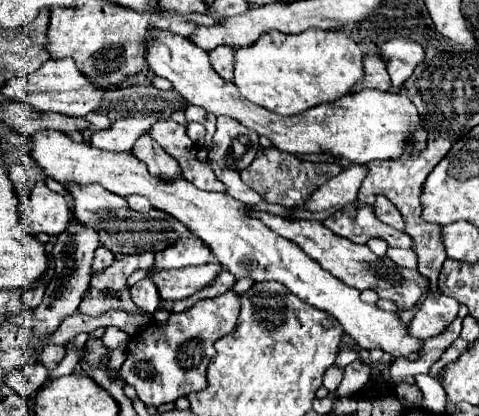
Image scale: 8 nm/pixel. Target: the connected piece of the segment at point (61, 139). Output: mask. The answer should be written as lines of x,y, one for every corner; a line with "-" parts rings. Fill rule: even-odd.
39,131
31,139
31,151
39,167
43,167
45,173
61,185
71,181
101,183
107,191
121,197
147,197
153,209
165,211
173,219
181,221
193,235
197,235
213,251
217,261
235,277
249,277
253,281
273,279
283,283
301,301
333,315
361,349
381,349
393,357
405,359
409,359
411,353
421,353
423,341
409,335
409,327
401,323
399,313
383,311
377,305
363,303
357,289
345,287
345,283
333,279
333,275
329,275
319,263
313,263
313,259
309,259
295,243
281,239
281,235
269,231
269,227
265,227
259,219
251,217
245,203
233,199
231,195
201,191
185,179
157,179
147,171
145,163
135,159
131,153
111,153
85,143
75,143
61,131

